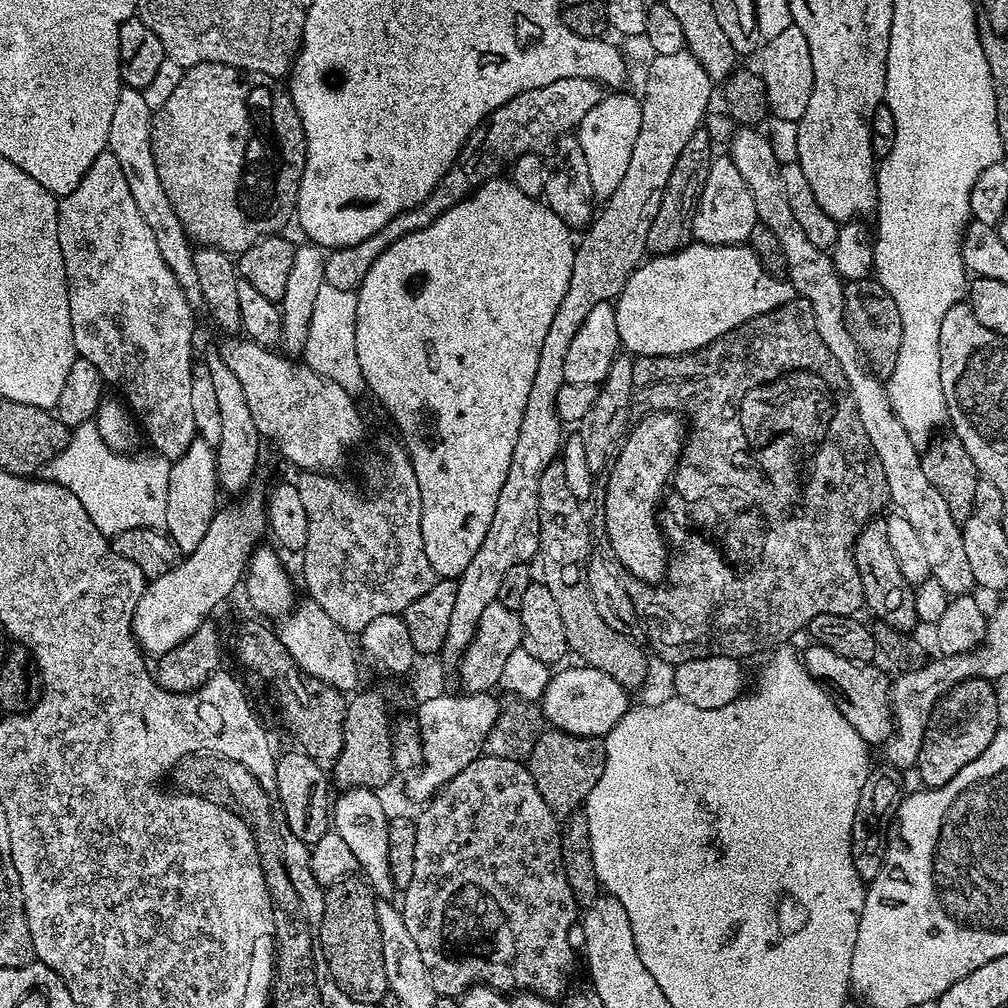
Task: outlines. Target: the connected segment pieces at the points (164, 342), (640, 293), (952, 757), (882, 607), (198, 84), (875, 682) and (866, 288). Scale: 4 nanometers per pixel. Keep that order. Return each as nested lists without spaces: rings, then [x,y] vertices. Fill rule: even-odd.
[[[105,150],[94,158],[94,166],[86,170],[82,182],[69,194],[63,197],[58,204],[60,210],[60,239],[63,241],[64,253],[67,253],[69,280],[72,287],[72,312],[70,317],[72,322],[72,340],[75,342],[76,354],[79,359],[90,362],[100,371],[100,376],[109,385],[117,384],[120,387],[119,395],[126,401],[133,417],[138,421],[139,427],[148,435],[150,443],[156,447],[155,455],[164,457],[168,461],[175,462],[181,460],[186,454],[186,450],[198,438],[196,423],[194,422],[194,406],[190,406],[190,386],[192,385],[192,335],[196,332],[196,324],[192,321],[193,305],[189,304],[186,294],[180,289],[178,278],[166,266],[166,258],[158,252],[158,242],[154,240],[154,233],[150,226],[146,226],[146,218],[142,218],[138,206],[134,203],[134,198],[130,194],[130,186],[126,186],[126,174],[122,174],[122,166],[118,166],[118,158],[114,154]]]
[[[693,242],[669,256],[645,259],[614,301],[621,345],[633,357],[687,356],[752,320],[758,314],[758,264],[743,251],[739,244]]]
[[[968,679],[960,682],[939,700],[931,718],[930,726],[922,738],[921,752],[915,764],[920,771],[924,788],[946,786],[966,762],[974,762],[994,738],[996,729],[1001,727],[1000,704],[992,697],[993,685],[986,679]]]
[[[874,518],[860,531],[855,546],[858,574],[862,578],[862,590],[867,611],[872,611],[879,621],[884,621],[898,631],[911,633],[918,624],[916,609],[913,608],[913,585],[904,579],[898,566],[898,558],[890,546],[888,522],[884,518]]]
[[[195,64],[187,69],[184,76],[172,88],[172,93],[164,100],[161,108],[155,109],[150,130],[150,146],[154,154],[154,166],[158,166],[158,182],[162,182],[162,190],[166,190],[166,198],[170,198],[170,206],[174,206],[174,214],[178,214],[178,222],[182,222],[184,233],[197,245],[205,248],[216,248],[219,252],[239,254],[245,252],[267,236],[275,236],[288,224],[290,217],[296,210],[296,199],[304,173],[306,162],[306,138],[304,127],[300,121],[298,110],[292,101],[291,91],[284,88],[275,76],[245,72],[242,68],[235,68],[229,64]]]
[[[809,643],[806,663],[813,676],[823,682],[834,693],[838,710],[858,730],[858,734],[869,746],[883,746],[893,738],[894,721],[892,714],[893,681],[875,663],[860,664],[857,660],[842,658],[826,646]]]
[[[867,278],[845,283],[844,321],[869,369],[880,378],[891,376],[898,362],[898,350],[902,346],[902,314],[898,314],[898,302],[890,298],[879,280]]]

